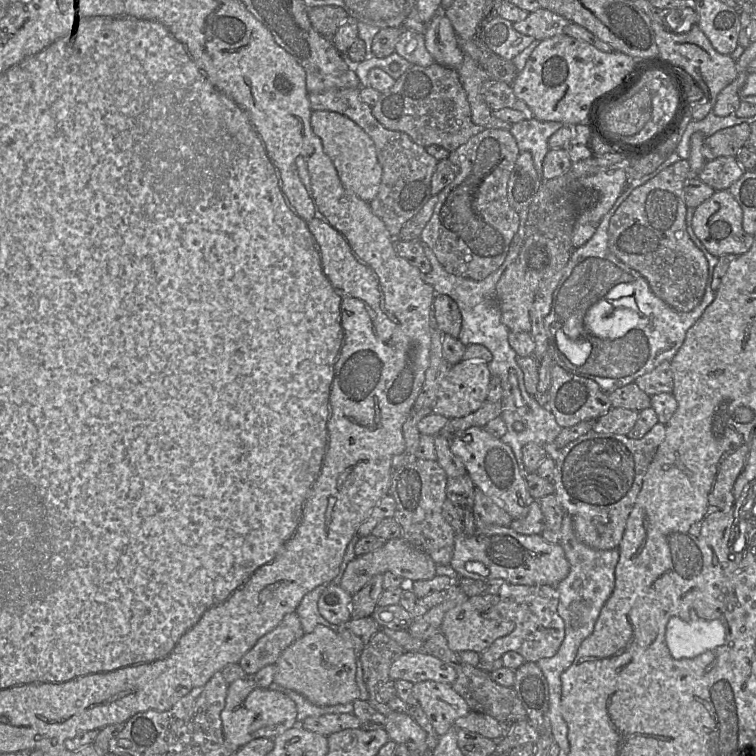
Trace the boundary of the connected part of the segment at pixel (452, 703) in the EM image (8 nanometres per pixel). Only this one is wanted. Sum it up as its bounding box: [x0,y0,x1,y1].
[413,680,471,736]

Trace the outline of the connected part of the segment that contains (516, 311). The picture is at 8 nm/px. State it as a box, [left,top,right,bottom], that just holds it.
[496,261,534,333]

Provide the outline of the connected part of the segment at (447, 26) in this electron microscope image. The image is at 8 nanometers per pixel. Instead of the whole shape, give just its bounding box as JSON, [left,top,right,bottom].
[424,13,464,70]

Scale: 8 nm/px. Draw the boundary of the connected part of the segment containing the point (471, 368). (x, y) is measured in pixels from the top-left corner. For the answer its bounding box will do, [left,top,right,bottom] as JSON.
[432,360,491,419]

